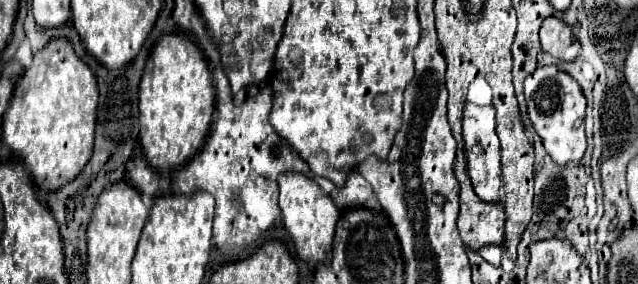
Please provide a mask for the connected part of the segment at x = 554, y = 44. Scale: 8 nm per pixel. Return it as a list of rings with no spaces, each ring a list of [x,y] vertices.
[[[549,16],[543,20],[539,38],[541,38],[541,48],[547,54],[551,54],[563,62],[573,62],[581,48],[579,40],[571,32],[571,28],[555,16]]]

